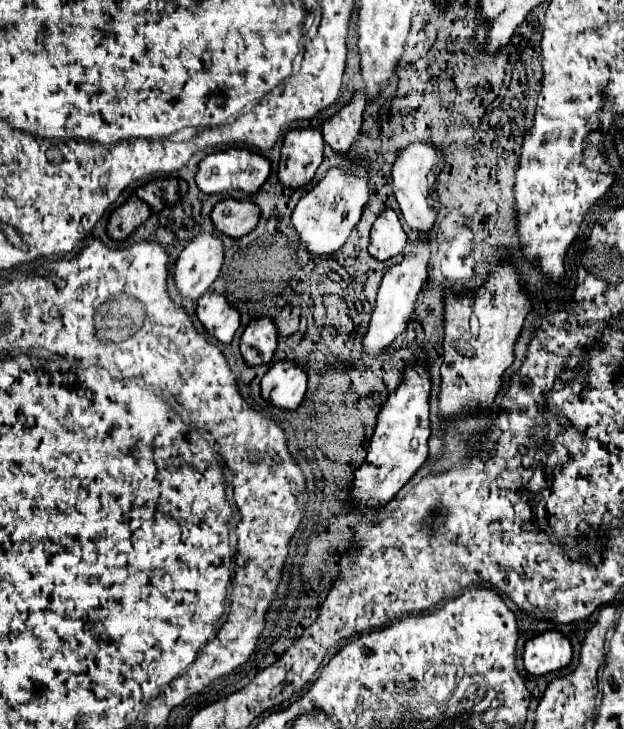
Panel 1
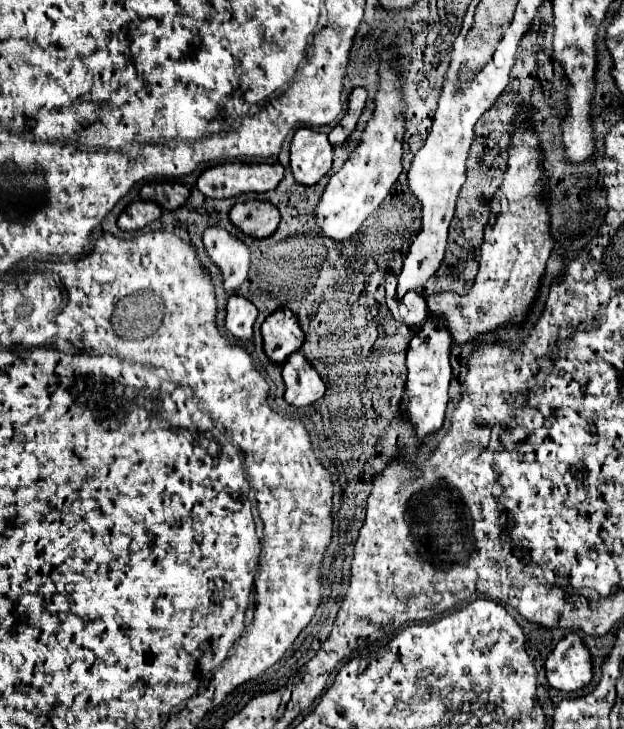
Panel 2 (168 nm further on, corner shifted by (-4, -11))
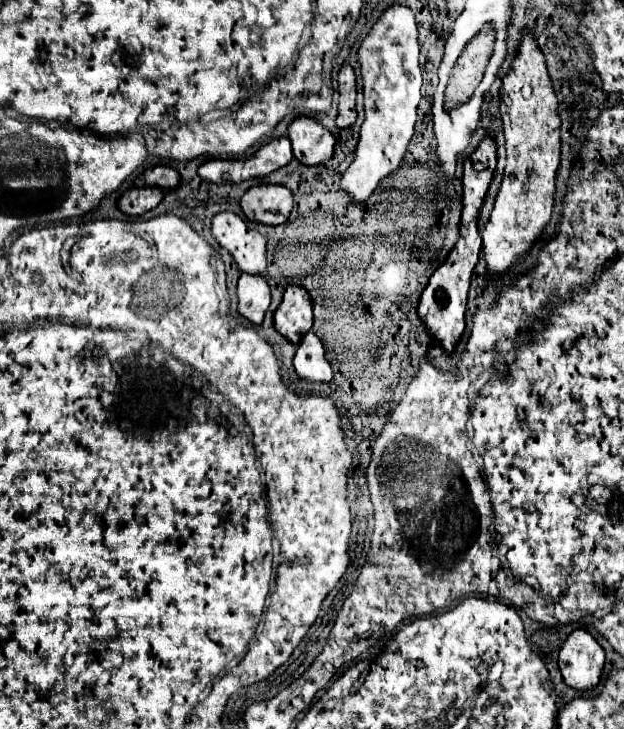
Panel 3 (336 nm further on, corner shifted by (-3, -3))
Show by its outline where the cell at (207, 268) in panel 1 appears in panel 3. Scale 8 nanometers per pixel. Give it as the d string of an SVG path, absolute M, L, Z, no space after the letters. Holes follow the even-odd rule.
M217 213L211 223L211 235L227 249L241 273L263 273L265 271L265 237L255 231L243 217L235 213Z

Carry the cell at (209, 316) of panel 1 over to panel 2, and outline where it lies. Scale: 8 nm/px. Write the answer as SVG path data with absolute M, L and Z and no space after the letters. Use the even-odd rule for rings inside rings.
M240 293L230 295L226 307L226 329L240 339L252 339L254 321L258 317L258 309L252 301L242 297Z

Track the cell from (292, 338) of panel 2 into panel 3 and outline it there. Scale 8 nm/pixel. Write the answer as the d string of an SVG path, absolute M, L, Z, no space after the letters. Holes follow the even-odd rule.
M291 285L285 289L283 301L277 307L275 315L275 329L293 345L303 339L303 335L311 329L313 325L313 315L311 315L311 299L303 287Z

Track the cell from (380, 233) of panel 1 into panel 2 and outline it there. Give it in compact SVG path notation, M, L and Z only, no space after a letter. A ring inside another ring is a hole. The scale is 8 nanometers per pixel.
M386 277L386 301L396 321L404 321L410 325L420 325L428 317L425 298L416 291L408 292L403 298L396 295L396 277Z

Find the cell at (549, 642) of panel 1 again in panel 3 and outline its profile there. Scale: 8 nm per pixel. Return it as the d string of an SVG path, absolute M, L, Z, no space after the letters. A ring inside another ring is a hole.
M575 629L559 651L559 671L563 681L579 691L597 687L605 663L603 647L587 633L587 629Z

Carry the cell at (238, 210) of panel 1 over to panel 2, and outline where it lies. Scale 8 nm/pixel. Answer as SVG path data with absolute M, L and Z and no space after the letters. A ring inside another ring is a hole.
M246 201L232 207L230 219L246 235L254 239L264 239L276 231L280 223L280 211L268 201Z

